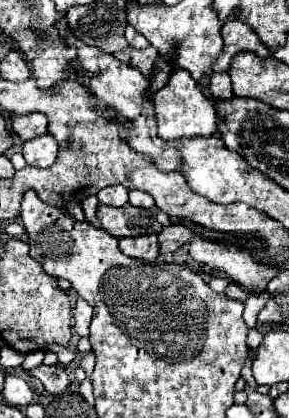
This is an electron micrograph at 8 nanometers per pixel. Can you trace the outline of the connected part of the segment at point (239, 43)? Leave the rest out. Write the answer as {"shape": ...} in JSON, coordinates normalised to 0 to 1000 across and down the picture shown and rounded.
{"shape":[[[779,53],[772,67],[765,67],[765,86],[772,86],[772,120],[765,129],[751,134],[744,153],[730,158],[737,172],[785,172],[792,167],[792,148],[813,129],[841,124],[841,120],[862,120],[862,124],[882,124],[889,134],[903,139],[924,139],[931,134],[931,120],[903,105],[896,86],[882,86],[875,67],[841,57],[841,53]]]}

